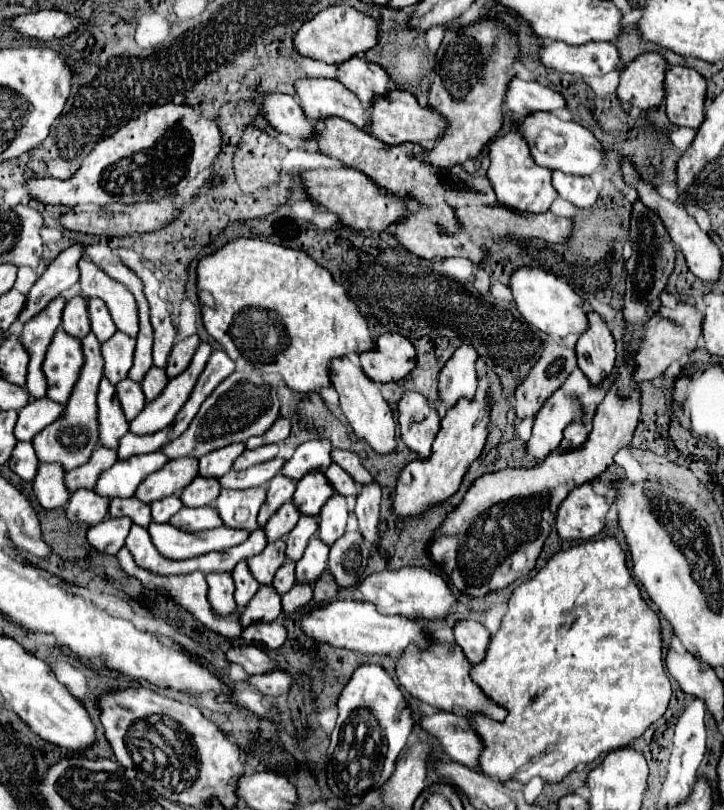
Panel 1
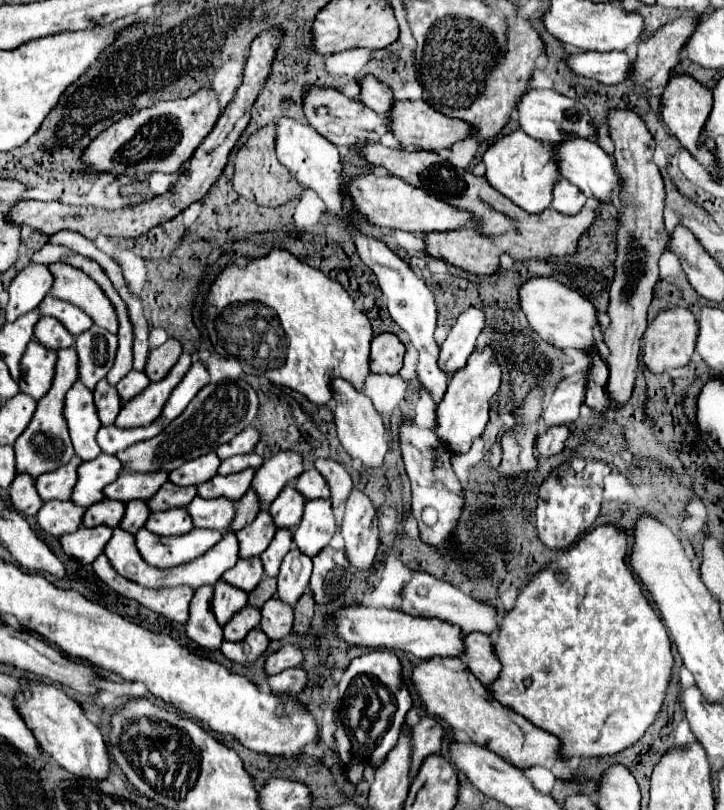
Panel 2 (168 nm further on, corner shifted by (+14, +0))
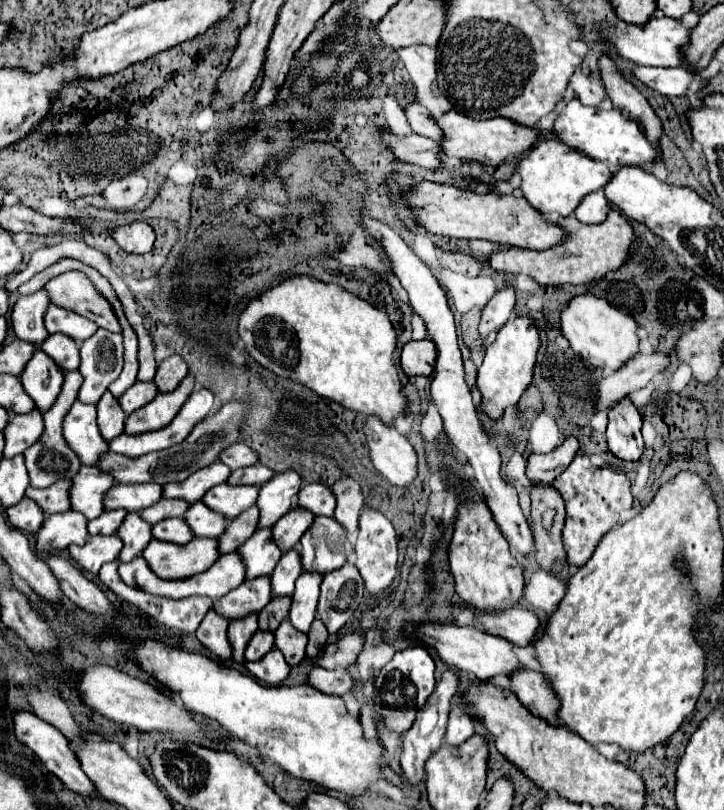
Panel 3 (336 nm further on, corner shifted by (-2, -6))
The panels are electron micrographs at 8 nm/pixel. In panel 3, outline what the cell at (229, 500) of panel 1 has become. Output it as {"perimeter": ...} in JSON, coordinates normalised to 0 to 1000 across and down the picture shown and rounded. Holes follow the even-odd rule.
{"perimeter":[[[279,619],[262,623],[260,636],[254,638],[271,663],[304,663],[315,648],[315,641],[298,631],[290,631]]]}

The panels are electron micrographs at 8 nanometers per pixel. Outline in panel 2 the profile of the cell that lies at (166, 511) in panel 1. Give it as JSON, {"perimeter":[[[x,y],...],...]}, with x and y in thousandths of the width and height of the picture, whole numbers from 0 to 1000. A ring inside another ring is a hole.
{"perimeter":[[[177,619],[174,628],[171,628],[171,643],[166,643],[163,651],[185,660],[188,653],[199,651],[199,643],[204,641],[204,636],[207,636],[207,631],[199,619]]]}

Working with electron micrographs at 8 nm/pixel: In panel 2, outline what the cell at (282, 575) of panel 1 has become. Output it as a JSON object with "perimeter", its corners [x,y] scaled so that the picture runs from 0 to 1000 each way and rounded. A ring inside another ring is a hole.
{"perimeter":[[[365,712],[359,720],[356,720],[356,725],[343,735],[343,747],[348,747],[348,749],[362,749],[370,740],[376,740],[381,735],[381,715],[376,715],[376,712]]]}

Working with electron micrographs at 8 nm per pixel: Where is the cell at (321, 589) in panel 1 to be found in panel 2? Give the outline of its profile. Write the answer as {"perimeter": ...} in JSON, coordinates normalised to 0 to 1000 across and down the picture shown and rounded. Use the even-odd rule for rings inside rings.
{"perimeter":[[[420,732],[414,737],[414,742],[409,744],[409,749],[406,749],[406,779],[412,784],[420,784],[428,777],[434,749],[436,747],[434,747],[434,740],[431,740],[431,732]]]}

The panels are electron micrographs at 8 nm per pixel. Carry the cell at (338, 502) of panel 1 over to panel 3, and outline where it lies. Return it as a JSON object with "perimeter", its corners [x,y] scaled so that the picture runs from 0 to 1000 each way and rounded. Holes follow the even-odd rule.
{"perimeter":[[[436,638],[434,646],[425,651],[425,656],[417,660],[412,678],[414,678],[420,705],[439,705],[445,710],[472,700],[478,695],[478,688],[489,680],[486,670],[481,668],[478,653],[461,638]]]}

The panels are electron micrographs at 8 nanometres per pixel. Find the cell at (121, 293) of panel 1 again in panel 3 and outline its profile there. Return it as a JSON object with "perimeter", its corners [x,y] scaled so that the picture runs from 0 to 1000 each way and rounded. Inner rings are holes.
{"perimeter":[[[110,335],[86,337],[83,342],[75,342],[72,347],[64,349],[64,359],[69,362],[69,374],[108,386],[130,396],[141,406],[169,411],[169,404],[155,377],[133,359],[127,347],[116,337]]]}

